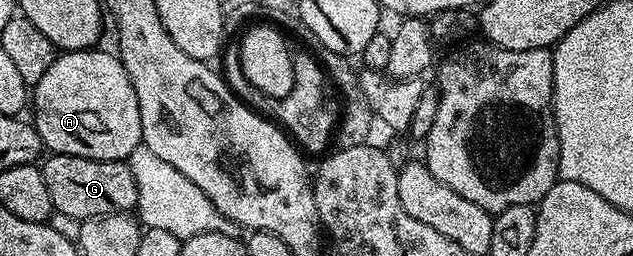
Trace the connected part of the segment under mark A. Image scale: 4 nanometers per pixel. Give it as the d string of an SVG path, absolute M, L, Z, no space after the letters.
M96 47L84 48L78 52L61 52L52 62L51 66L47 66L47 74L43 74L43 78L39 78L39 82L32 85L31 88L31 112L33 108L33 117L31 123L37 129L42 145L50 153L58 156L78 156L79 158L91 158L92 160L123 160L128 161L129 155L136 148L142 147L141 142L141 119L139 118L139 98L135 98L135 86L131 86L131 78L127 78L127 70L121 64L120 56L109 52L97 52Z

